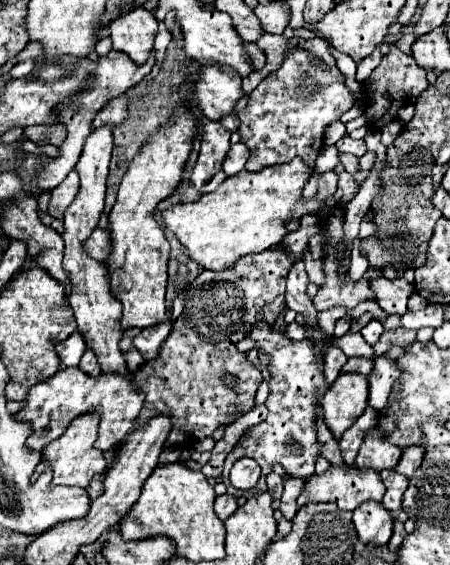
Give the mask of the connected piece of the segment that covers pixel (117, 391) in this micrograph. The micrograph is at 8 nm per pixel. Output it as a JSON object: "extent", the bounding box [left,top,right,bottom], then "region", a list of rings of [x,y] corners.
{"extent":[16,368,144,452],"region":[[[60,368],[50,380],[32,386],[32,390],[26,396],[26,406],[16,412],[16,418],[22,422],[28,422],[32,428],[30,440],[26,442],[30,450],[40,452],[44,450],[52,440],[56,440],[68,424],[84,414],[96,412],[100,416],[98,424],[98,438],[94,446],[98,450],[110,450],[118,446],[126,434],[132,432],[132,422],[138,416],[144,394],[136,392],[132,388],[132,376],[116,376],[116,374],[102,374],[98,378],[88,378],[80,368]]]}

